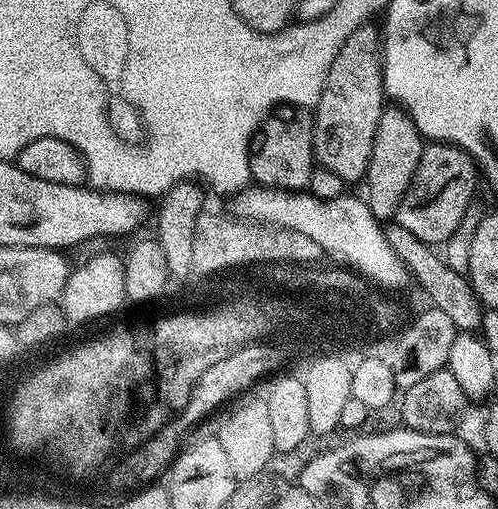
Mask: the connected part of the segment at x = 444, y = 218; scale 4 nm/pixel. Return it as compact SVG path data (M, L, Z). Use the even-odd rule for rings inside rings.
M426 144L411 187L403 195L396 224L411 231L415 238L432 247L440 247L457 233L469 213L469 204L477 193L479 170L473 156L454 145Z

